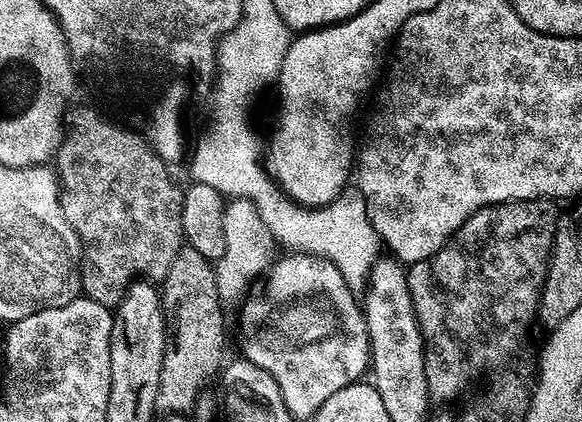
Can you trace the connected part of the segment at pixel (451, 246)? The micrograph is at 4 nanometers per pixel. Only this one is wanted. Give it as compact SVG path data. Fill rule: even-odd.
M530 198L524 202L502 202L496 206L481 208L455 233L441 249L426 262L412 265L407 270L407 283L409 284L409 296L413 300L415 315L419 321L419 331L423 334L425 356L425 380L427 392L432 399L455 398L478 374L494 368L498 362L503 362L519 346L519 341L527 334L527 325L534 323L539 309L539 292L543 288L543 281L547 275L547 264L551 260L551 246L555 243L555 214L556 203L549 198Z

